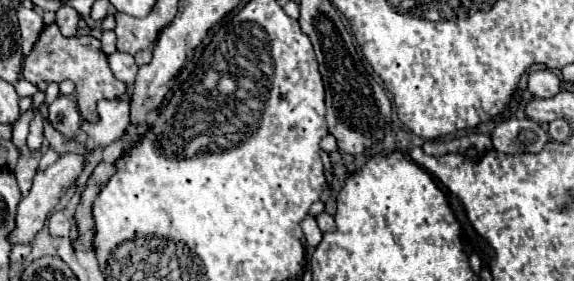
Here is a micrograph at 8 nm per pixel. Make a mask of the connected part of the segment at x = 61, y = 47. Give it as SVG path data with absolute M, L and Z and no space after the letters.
M55 23L41 31L39 41L35 43L29 57L23 61L23 77L35 85L39 81L47 81L47 83L51 83L51 81L61 83L65 79L73 81L77 85L75 97L77 97L77 105L79 105L83 119L97 119L97 115L95 115L97 101L117 99L117 97L125 95L125 91L127 91L127 85L117 81L115 75L111 73L107 55L103 53L99 39L95 39L91 35L63 37Z

